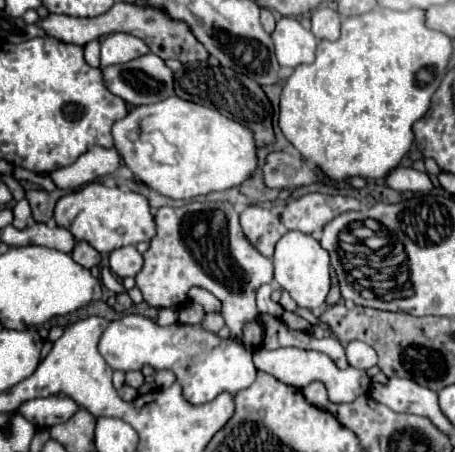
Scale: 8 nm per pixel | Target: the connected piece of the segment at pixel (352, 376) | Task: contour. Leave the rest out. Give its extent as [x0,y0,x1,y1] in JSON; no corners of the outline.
[254,348,370,404]

